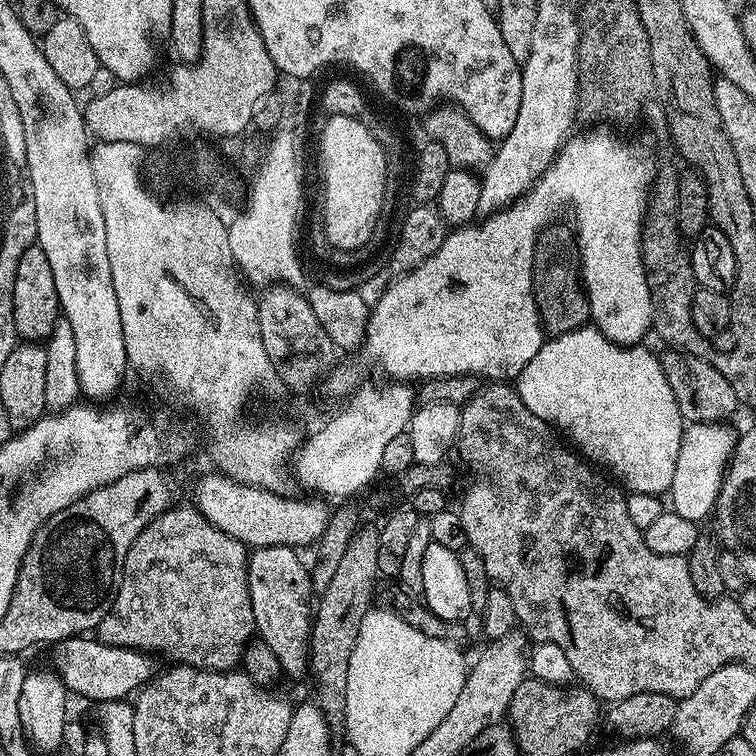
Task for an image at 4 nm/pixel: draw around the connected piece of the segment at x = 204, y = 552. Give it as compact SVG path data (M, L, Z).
M173 506L154 517L142 534L134 538L126 554L130 564L124 564L120 588L106 618L102 618L98 639L104 644L139 648L141 652L165 652L180 666L226 672L243 661L244 647L256 632L248 585L250 549L238 538L214 526L195 506L180 507Z

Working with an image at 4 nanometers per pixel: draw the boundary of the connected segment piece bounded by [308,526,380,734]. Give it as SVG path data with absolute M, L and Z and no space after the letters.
M361 527L355 533L346 548L342 562L335 571L330 586L319 593L318 603L312 618L312 637L308 647L310 676L316 679L314 699L319 704L322 714L326 714L326 722L333 733L344 732L346 718L346 670L350 670L350 654L354 654L354 642L358 642L358 630L362 626L362 618L373 607L372 591L376 588L376 580L380 576L378 568L380 528Z

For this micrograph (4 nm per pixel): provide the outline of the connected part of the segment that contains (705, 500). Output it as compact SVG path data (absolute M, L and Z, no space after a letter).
M691 423L686 429L679 447L678 459L674 468L674 477L668 491L668 502L671 511L681 514L682 518L701 523L707 515L708 517L715 511L718 494L721 490L721 482L724 481L724 474L727 471L728 461L731 460L731 453L736 446L737 431L728 427L727 423Z

